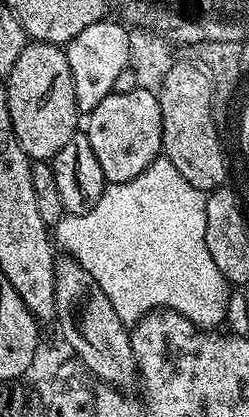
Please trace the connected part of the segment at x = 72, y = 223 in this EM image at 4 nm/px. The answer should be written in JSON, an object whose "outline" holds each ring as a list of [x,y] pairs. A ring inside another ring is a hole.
{"outline":[[[159,156],[151,166],[144,168],[144,172],[140,172],[140,176],[136,176],[127,182],[109,183],[106,191],[100,196],[100,200],[96,200],[96,208],[92,208],[92,212],[69,214],[62,218],[54,228],[54,240],[63,253],[77,260],[89,272],[92,280],[104,292],[104,296],[108,296],[108,300],[112,300],[112,308],[116,308],[116,316],[120,316],[122,322],[133,324],[140,321],[146,314],[153,312],[153,310],[169,308],[175,310],[180,316],[192,320],[192,324],[196,324],[199,328],[213,331],[215,328],[221,327],[226,321],[226,309],[228,308],[232,287],[220,272],[220,268],[216,268],[216,264],[212,264],[212,256],[208,256],[208,244],[204,240],[205,207],[206,194],[192,188],[192,184],[188,184],[188,180],[184,180],[184,176],[180,176],[180,172],[176,172],[176,164],[172,164],[165,156]]]}

